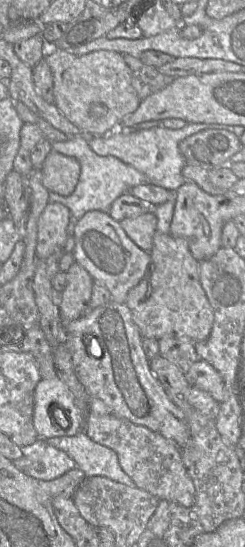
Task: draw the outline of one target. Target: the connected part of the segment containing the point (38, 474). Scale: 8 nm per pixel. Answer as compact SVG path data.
M38 439L33 444L20 448L23 457L42 466L40 471L31 468L30 465L24 469L23 472L32 478L50 481L77 467L67 453L51 446L44 439Z

